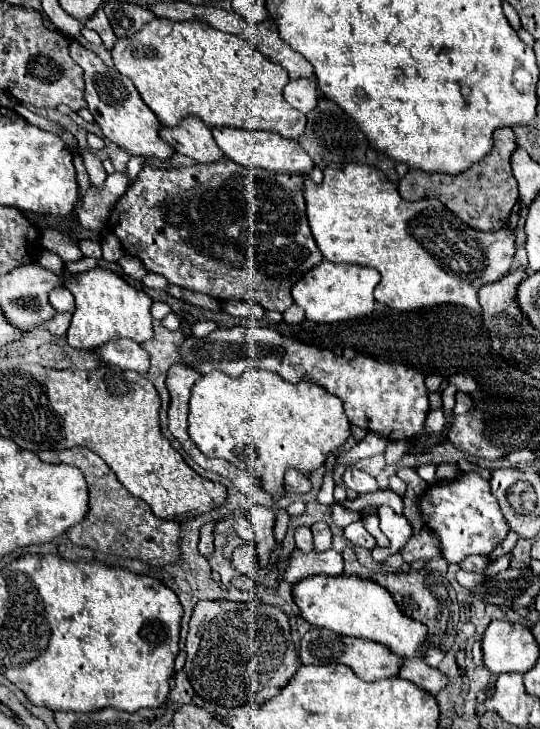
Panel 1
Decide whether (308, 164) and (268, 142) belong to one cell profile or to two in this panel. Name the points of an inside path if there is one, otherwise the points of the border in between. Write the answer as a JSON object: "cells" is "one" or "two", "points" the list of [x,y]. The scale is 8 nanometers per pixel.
{"cells":"one","points":[[289,166]]}

